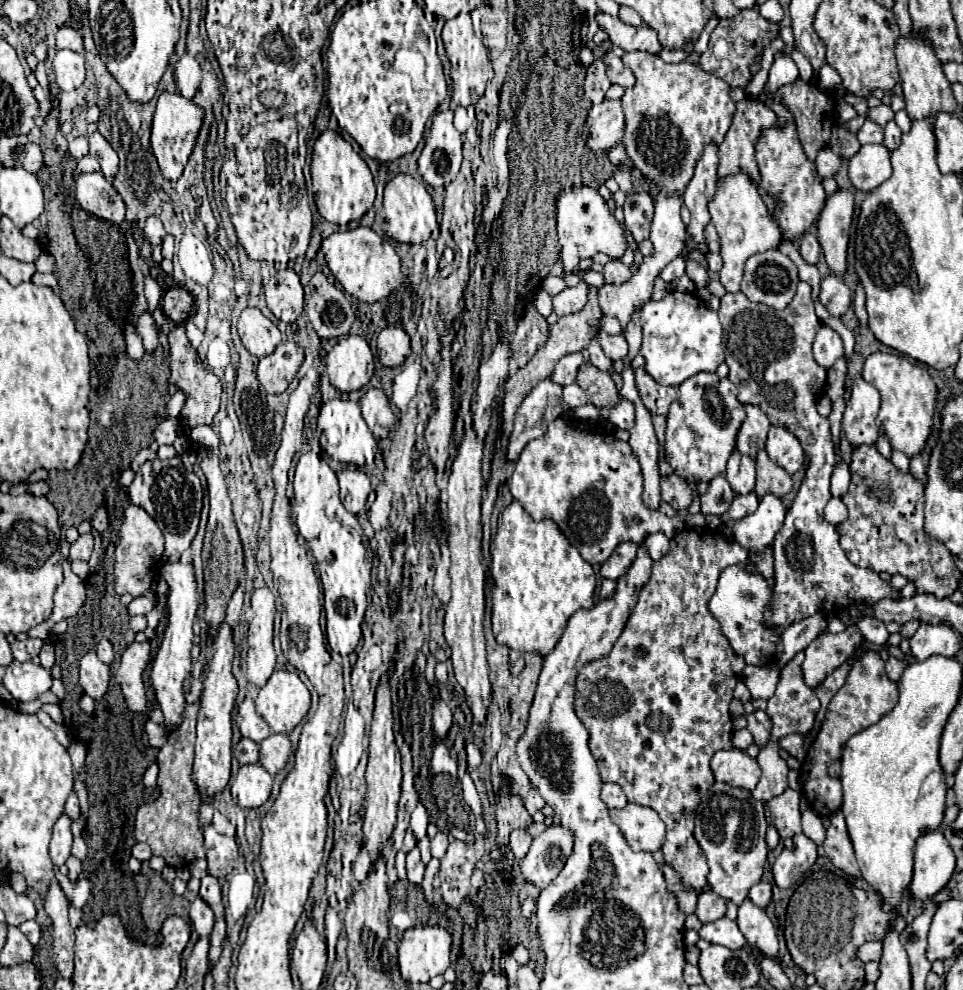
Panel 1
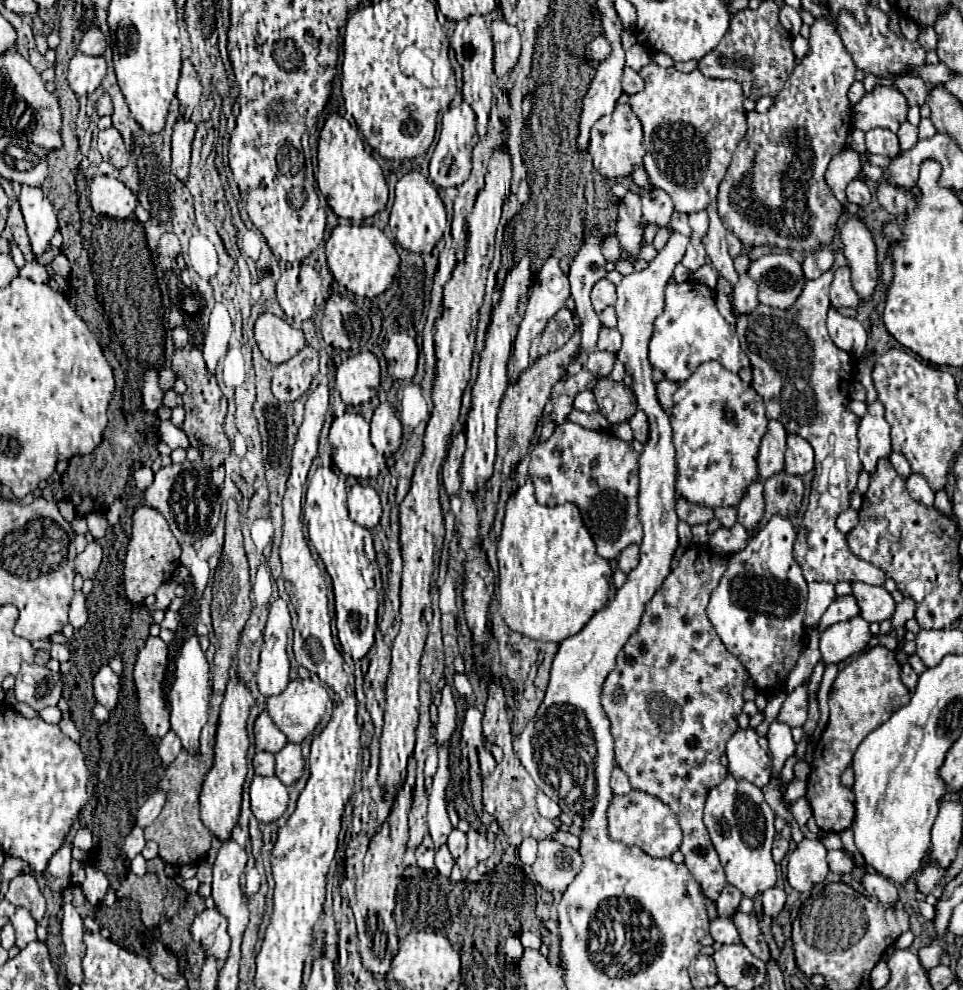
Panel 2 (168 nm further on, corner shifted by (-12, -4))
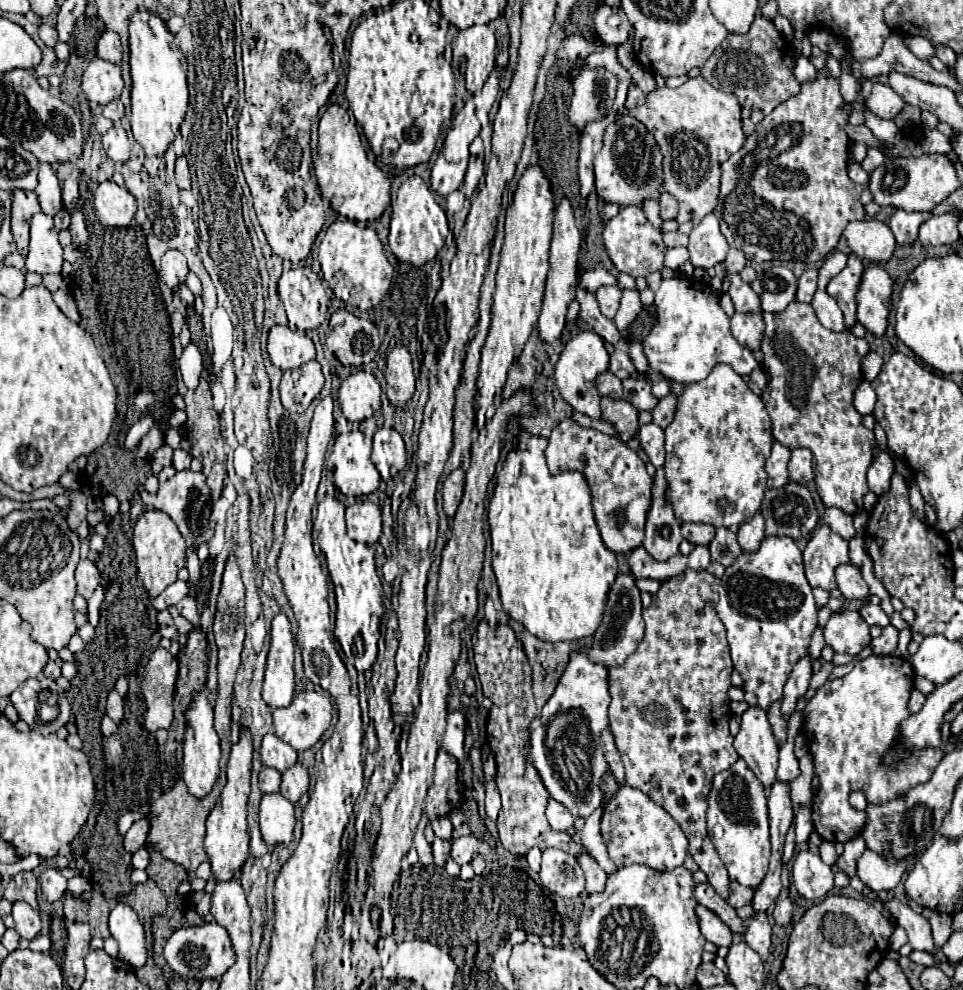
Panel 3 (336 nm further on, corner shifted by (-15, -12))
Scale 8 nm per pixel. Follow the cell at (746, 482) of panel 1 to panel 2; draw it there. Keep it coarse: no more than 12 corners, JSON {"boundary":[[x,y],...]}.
{"boundary":[[754,480],[738,504],[738,522],[750,530],[764,514],[764,482]]}

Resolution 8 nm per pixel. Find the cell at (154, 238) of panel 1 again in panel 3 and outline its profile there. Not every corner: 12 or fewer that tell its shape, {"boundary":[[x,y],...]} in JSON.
{"boundary":[[179,250],[161,258],[161,278],[175,292],[187,280],[187,260]]}

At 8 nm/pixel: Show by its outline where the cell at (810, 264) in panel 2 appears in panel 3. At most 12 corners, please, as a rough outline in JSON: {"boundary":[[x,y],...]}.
{"boundary":[[817,268],[805,270],[797,284],[797,302],[811,302]]}

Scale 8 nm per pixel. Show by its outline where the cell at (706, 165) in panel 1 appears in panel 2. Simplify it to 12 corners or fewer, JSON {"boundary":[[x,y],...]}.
{"boundary":[[716,206],[708,208],[710,228],[702,236],[712,266],[730,284],[736,274]]}

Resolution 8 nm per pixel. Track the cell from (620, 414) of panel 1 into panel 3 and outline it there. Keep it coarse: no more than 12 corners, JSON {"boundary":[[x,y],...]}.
{"boundary":[[651,422],[639,428],[641,448],[655,468],[665,462],[665,432]]}

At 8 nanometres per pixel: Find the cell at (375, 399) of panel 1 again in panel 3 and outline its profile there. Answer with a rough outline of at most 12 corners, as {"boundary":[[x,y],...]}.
{"boundary":[[397,430],[375,432],[371,462],[383,482],[407,464]]}

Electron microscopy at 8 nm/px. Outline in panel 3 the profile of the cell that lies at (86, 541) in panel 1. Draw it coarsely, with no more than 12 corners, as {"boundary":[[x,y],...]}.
{"boundary":[[91,558],[79,562],[77,594],[91,598],[99,586],[99,570]]}

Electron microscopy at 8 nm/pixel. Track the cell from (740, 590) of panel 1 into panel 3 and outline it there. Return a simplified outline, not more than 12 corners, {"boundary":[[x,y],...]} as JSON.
{"boundary":[[789,536],[721,578],[745,702],[767,710],[807,652],[817,604]]}

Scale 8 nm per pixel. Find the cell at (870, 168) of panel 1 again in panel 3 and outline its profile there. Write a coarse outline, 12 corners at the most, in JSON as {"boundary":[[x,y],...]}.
{"boundary":[[895,210],[889,228],[897,244],[911,246],[931,212]]}

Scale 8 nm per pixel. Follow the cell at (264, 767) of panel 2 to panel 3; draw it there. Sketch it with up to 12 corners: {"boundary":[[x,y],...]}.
{"boundary":[[263,768],[259,788],[263,794],[279,792],[281,774],[273,768]]}

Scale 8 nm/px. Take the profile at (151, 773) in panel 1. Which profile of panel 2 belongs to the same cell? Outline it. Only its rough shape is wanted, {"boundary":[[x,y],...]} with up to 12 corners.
{"boundary":[[156,790],[140,806],[136,826],[150,826],[166,804],[166,790]]}

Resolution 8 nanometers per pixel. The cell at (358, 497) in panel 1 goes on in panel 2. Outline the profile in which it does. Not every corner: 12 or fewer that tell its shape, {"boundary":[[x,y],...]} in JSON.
{"boundary":[[354,484],[348,492],[352,520],[374,528],[382,516],[378,492]]}

